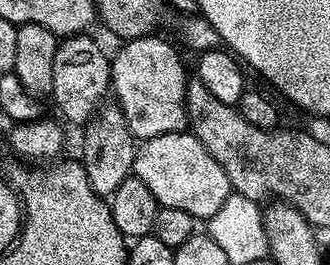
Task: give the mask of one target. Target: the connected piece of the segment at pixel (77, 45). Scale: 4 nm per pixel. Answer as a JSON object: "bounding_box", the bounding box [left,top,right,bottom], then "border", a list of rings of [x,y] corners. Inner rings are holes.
{"bounding_box":[50,35,111,127],"border":[[[79,35],[76,37],[68,37],[58,42],[58,50],[56,51],[56,59],[52,59],[52,91],[50,97],[54,105],[71,121],[79,127],[85,126],[90,118],[98,112],[103,104],[104,98],[107,96],[108,90],[111,88],[110,83],[110,63],[111,58],[106,57],[106,53],[90,38],[90,35]]]}

